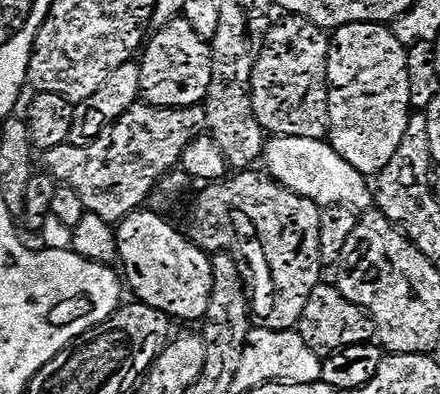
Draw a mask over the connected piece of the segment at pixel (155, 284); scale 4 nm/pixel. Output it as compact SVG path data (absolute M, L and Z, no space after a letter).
M148 209L127 214L115 227L118 262L124 265L123 281L141 303L161 310L173 319L203 319L212 295L209 255L191 241L187 242L166 219L155 214L155 209Z

